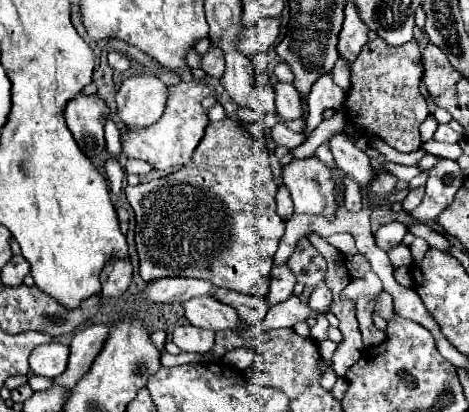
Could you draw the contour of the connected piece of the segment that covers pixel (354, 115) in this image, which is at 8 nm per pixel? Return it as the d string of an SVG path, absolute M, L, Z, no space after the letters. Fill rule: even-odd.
M382 38L368 42L352 64L352 86L344 100L346 122L364 134L384 140L398 152L418 150L422 144L418 126L430 114L420 84L422 58L416 38L402 46L390 46Z

